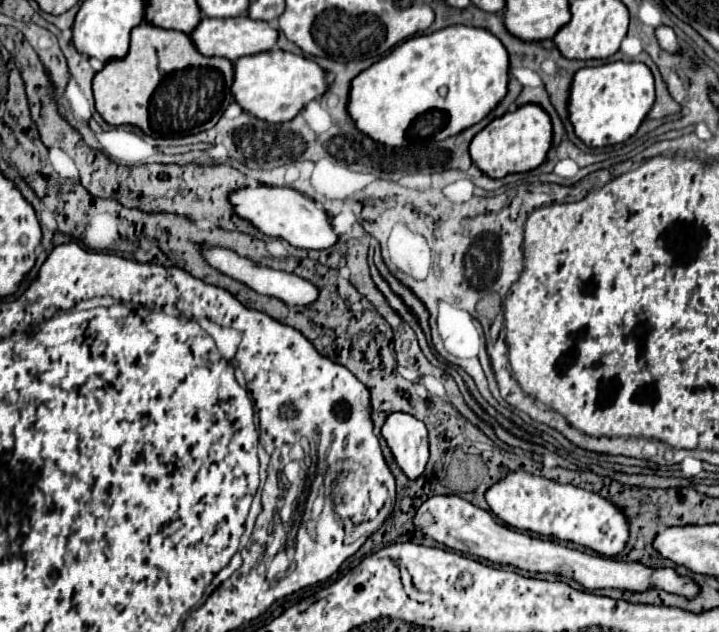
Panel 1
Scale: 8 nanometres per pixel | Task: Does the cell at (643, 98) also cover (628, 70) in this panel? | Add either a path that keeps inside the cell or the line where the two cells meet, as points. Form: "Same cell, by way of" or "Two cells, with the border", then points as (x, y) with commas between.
Same cell, by way of (642, 99), (637, 89)

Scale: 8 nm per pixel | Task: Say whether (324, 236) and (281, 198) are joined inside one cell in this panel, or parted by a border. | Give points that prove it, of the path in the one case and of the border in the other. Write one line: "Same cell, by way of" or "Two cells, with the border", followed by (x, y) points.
Same cell, by way of (302, 218)

